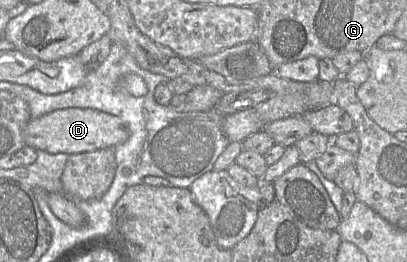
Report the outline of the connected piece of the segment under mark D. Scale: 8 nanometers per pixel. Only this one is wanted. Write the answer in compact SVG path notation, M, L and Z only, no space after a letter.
M66 108L55 110L39 118L32 118L24 131L25 143L36 150L51 154L68 155L92 152L125 143L130 129L120 117L92 108Z

